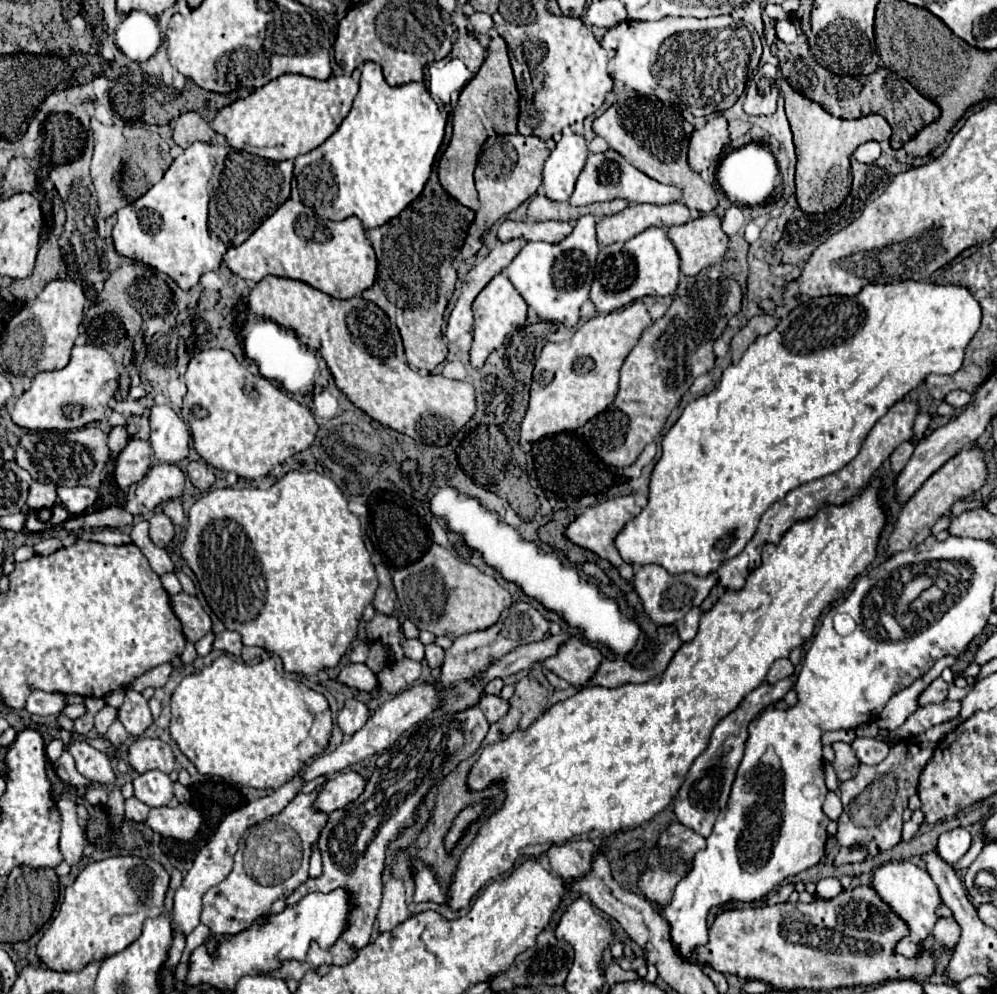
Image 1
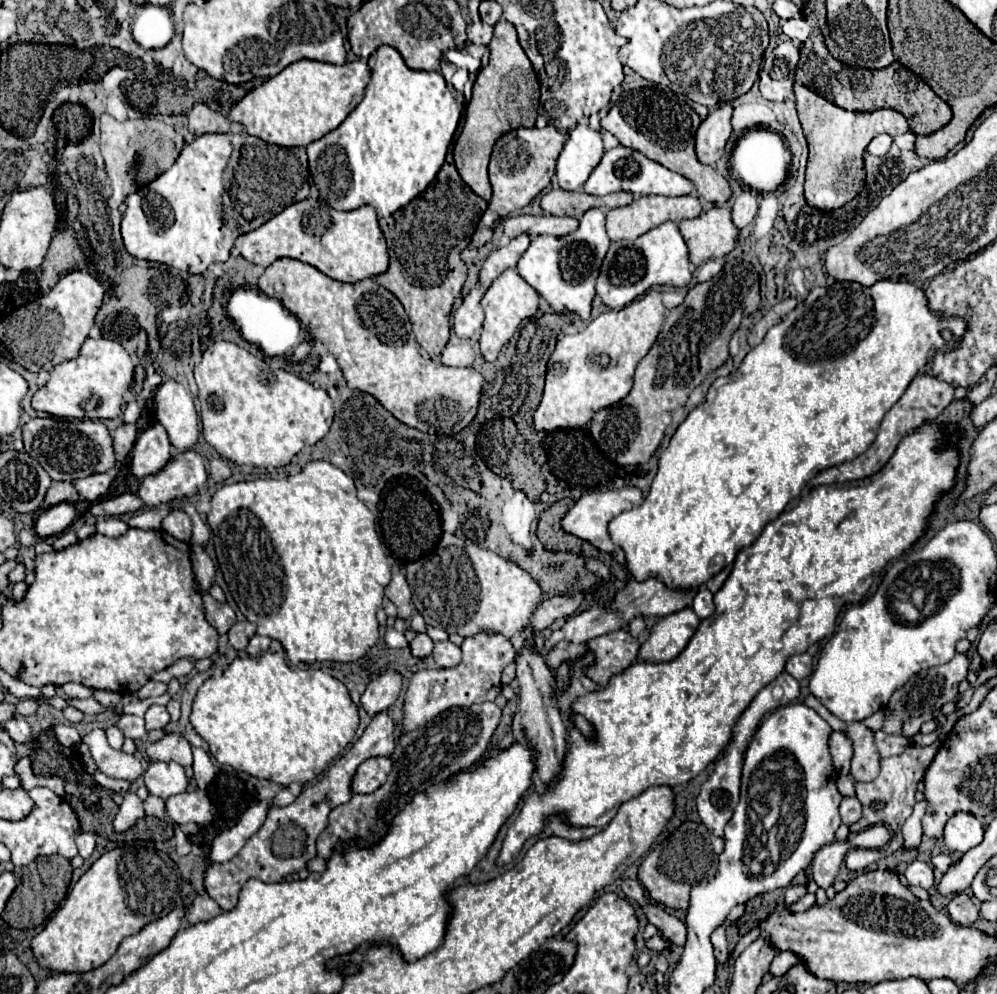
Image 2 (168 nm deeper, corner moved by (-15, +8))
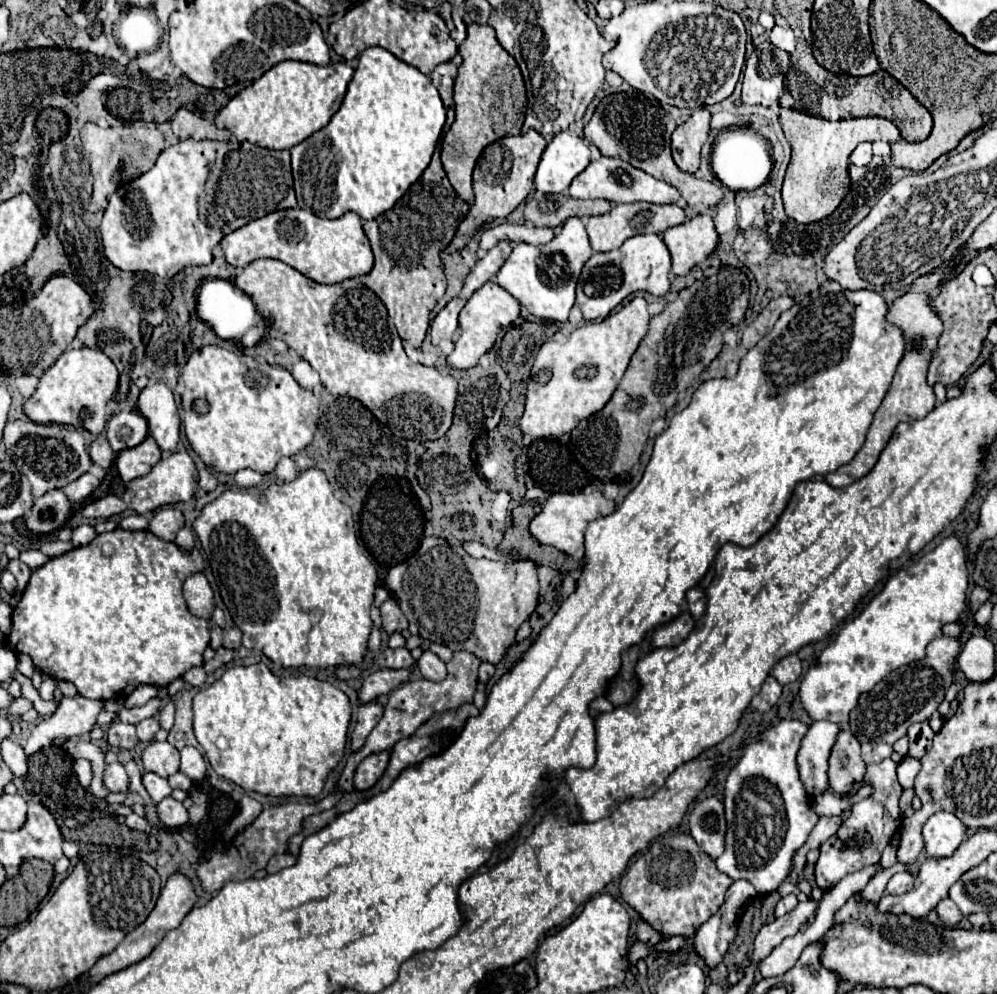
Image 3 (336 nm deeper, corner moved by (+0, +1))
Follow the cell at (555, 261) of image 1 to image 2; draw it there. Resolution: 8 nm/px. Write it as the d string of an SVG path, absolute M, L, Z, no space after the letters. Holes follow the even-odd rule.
M590 208L574 232L560 238L536 236L520 258L516 270L554 308L554 312L574 312L588 322L590 304L596 296L596 278L608 248L610 238L604 228L604 212L600 208Z

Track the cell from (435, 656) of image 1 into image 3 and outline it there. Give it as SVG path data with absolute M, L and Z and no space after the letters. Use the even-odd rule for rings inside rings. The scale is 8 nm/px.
M425 651L421 655L421 659L417 661L417 669L421 671L421 675L429 681L443 681L445 675L447 675L447 669L445 669L445 663L431 651Z

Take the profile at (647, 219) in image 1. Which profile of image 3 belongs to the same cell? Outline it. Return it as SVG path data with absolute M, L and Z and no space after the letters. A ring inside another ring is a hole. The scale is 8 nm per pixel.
M627 203L627 205L613 205L609 213L599 217L589 217L587 221L587 233L593 251L605 253L619 249L625 239L641 235L641 233L657 233L661 235L665 229L681 225L685 221L685 211L677 205L653 205L653 203Z

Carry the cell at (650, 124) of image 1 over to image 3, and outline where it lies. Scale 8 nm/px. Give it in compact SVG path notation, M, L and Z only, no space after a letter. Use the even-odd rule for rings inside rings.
M639 91L611 93L601 99L591 121L585 125L585 137L601 151L601 155L623 159L633 167L653 175L655 179L661 179L679 189L681 197L687 201L689 207L715 207L723 199L721 187L711 181L701 181L689 173L683 173L671 159L671 133L675 131L675 127L675 121L655 97L647 97Z

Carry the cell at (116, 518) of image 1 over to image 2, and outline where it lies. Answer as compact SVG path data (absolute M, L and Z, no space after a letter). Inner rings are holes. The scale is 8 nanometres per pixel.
M122 494L110 500L92 504L90 514L92 516L122 516L122 514L134 514L140 508L144 508L144 502L136 494Z

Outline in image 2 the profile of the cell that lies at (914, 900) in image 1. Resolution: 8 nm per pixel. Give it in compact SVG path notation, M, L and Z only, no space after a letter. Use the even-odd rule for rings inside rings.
M920 860L910 862L904 870L904 876L910 886L922 886L924 890L934 886L934 868L928 862L920 862Z

